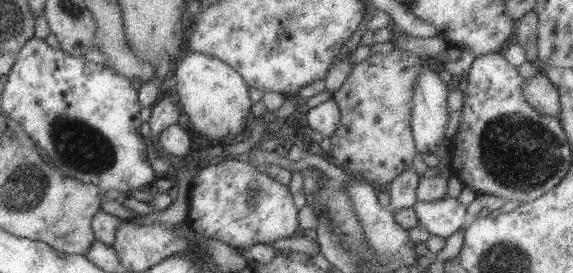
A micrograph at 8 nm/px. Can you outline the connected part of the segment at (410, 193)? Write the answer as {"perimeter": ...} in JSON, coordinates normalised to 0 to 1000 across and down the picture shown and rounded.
{"perimeter":[[[714,608],[675,681],[675,711],[682,725],[682,747],[679,747],[682,777],[724,755],[731,659],[735,659],[735,645],[721,623],[721,608]]]}

